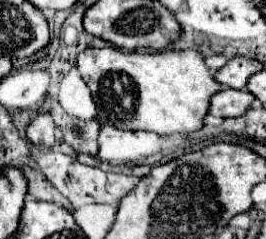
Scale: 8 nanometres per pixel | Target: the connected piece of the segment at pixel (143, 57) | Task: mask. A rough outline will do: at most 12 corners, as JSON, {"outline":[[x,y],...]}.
{"outline":[[88,48],[78,71],[100,81],[126,73],[138,93],[122,129],[202,129],[222,89],[194,49]]}

